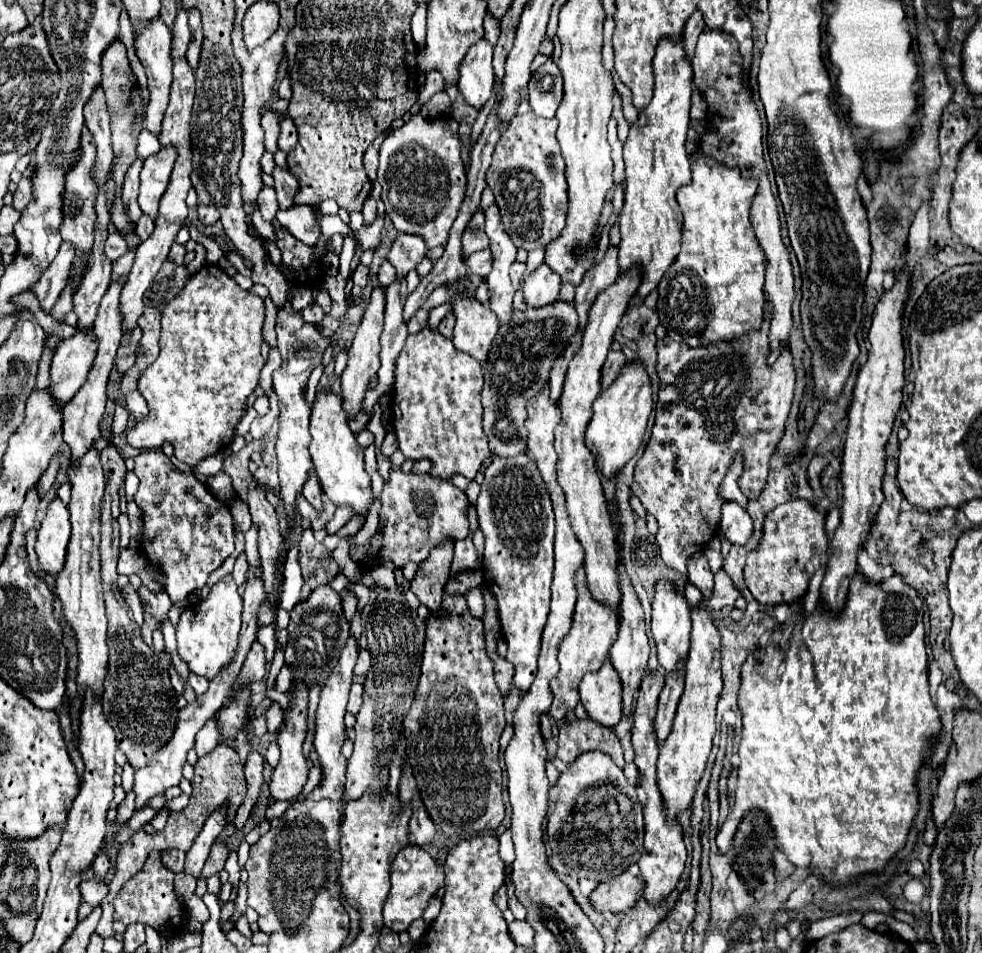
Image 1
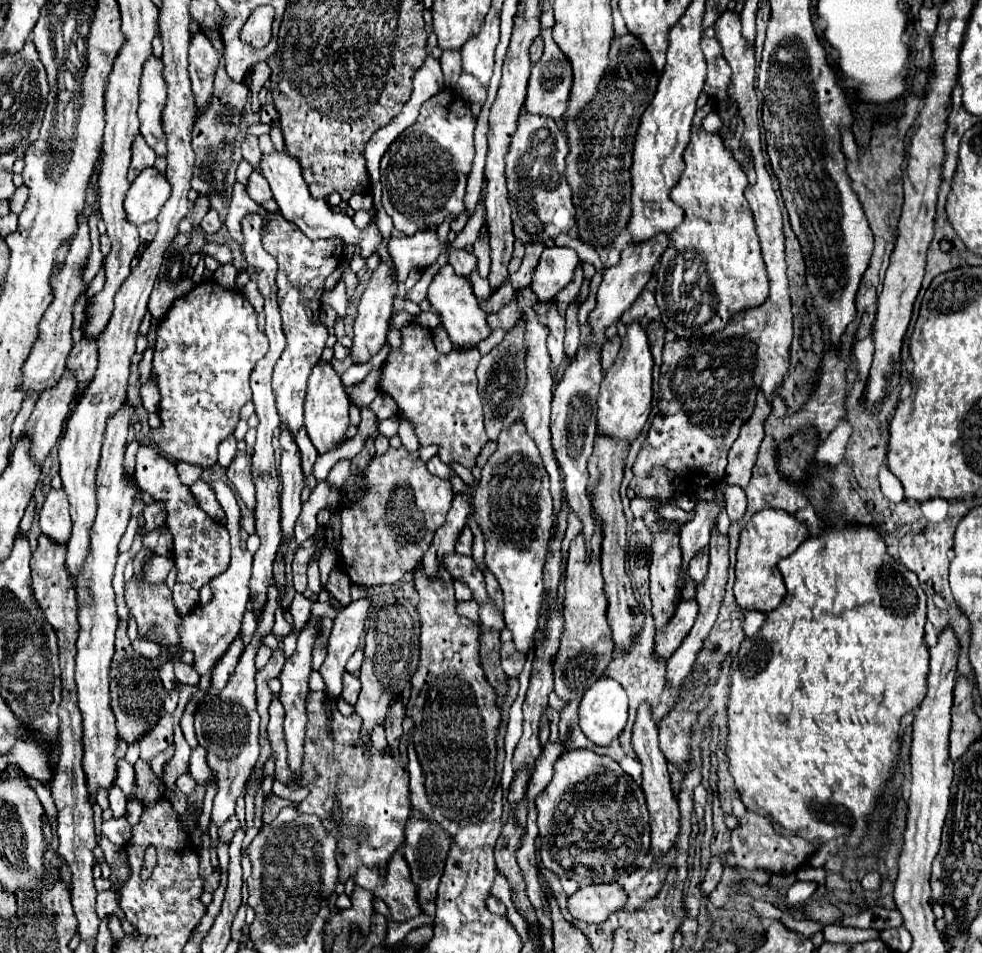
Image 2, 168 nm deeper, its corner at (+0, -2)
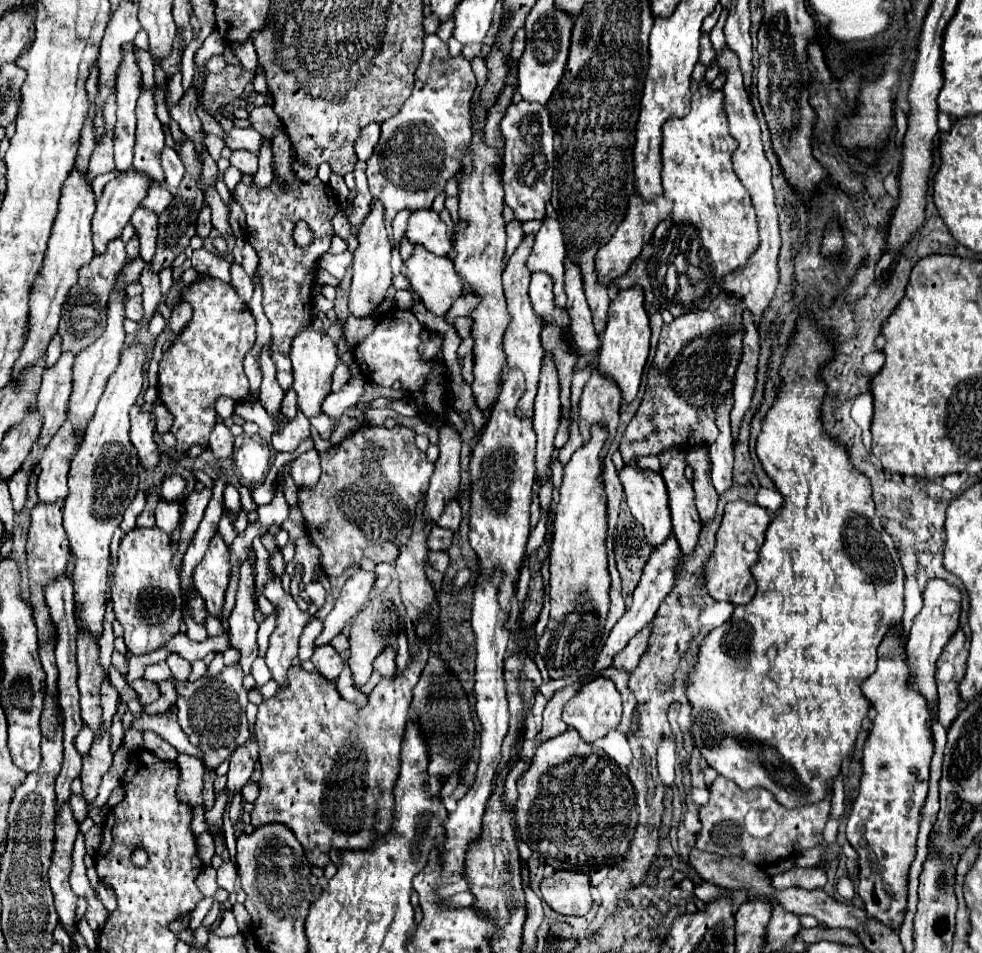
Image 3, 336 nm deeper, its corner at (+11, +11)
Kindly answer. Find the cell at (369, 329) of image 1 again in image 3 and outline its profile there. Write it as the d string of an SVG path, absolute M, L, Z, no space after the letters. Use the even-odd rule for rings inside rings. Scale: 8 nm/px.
M374 200L370 214L364 218L358 232L358 248L352 262L352 286L350 286L350 312L358 318L372 314L372 310L386 298L388 288L392 286L390 270L390 240L384 228L384 206L380 200Z

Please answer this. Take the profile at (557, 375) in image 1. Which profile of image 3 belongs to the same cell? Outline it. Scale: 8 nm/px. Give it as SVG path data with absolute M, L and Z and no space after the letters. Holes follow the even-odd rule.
M534 272L530 282L530 298L534 304L536 314L542 318L542 322L556 322L558 326L568 326L570 318L566 310L558 310L554 306L554 294L552 294L552 276L546 272Z

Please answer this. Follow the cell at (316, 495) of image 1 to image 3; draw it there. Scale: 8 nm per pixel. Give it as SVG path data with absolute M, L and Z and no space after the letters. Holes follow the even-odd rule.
M290 388L288 392L286 392L286 396L284 396L284 400L282 400L282 412L284 412L284 416L288 418L288 420L294 420L294 416L296 416L296 392L294 392L294 388Z

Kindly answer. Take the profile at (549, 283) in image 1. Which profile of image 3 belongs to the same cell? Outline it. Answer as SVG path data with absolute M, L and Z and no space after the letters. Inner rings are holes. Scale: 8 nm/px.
M546 216L538 234L534 236L534 248L528 258L530 272L548 272L554 278L556 306L566 308L564 294L564 238L560 236L560 224Z

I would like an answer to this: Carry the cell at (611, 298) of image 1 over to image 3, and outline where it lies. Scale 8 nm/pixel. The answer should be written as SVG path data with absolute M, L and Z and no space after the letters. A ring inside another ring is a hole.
M634 196L634 198L630 200L630 208L628 208L628 214L626 214L624 222L622 222L620 228L614 232L614 236L610 238L610 242L608 242L604 248L600 248L600 252L596 254L596 268L598 268L598 274L600 274L600 278L602 278L604 284L610 284L612 280L616 280L618 276L622 276L622 274L630 268L632 260L634 260L634 258L642 252L642 248L650 242L656 224L658 224L660 220L664 220L664 216L668 216L670 210L672 210L672 202L666 200L664 196L656 198L654 202L646 202L646 200L642 200L640 196Z

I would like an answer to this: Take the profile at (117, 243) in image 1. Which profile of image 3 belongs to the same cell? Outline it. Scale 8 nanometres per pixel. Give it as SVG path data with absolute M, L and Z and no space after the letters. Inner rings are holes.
M132 170L104 186L92 218L92 240L96 254L102 254L108 242L120 236L120 230L130 222L134 210L148 194L148 186L148 180Z

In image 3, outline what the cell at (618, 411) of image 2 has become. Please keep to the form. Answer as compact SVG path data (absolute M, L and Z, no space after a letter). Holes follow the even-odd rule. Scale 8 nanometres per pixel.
M642 286L624 288L618 292L618 296L610 302L608 312L608 326L602 334L602 346L600 346L600 362L598 368L606 376L614 378L622 390L622 400L628 404L636 398L642 370L650 352L650 322L648 314L644 310L644 290Z

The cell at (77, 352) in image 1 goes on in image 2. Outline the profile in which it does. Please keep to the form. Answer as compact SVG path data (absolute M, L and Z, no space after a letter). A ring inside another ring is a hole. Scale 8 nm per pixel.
M65 371L55 387L45 389L35 403L35 411L29 417L25 431L31 435L31 455L43 463L49 451L59 443L63 433L63 421L69 413L69 403L77 391L77 379L71 371Z

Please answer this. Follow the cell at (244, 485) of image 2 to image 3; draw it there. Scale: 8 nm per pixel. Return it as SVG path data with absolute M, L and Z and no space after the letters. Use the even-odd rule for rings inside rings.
M218 422L210 434L210 450L214 452L216 458L226 460L226 458L232 458L232 452L234 452L232 446L234 446L232 432L222 422Z

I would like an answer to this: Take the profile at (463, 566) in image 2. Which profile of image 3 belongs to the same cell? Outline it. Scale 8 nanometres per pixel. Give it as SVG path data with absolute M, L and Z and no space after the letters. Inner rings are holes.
M434 524L428 534L428 548L430 550L448 550L452 544L452 538L454 538L454 532Z

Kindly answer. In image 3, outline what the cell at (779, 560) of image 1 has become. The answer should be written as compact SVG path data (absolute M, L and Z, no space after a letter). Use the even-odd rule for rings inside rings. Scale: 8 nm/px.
M744 500L730 502L724 508L724 518L716 532L716 546L702 572L708 596L712 596L714 600L730 602L734 606L748 604L752 600L756 582L752 580L750 568L758 560L758 550L760 550L760 544L764 542L764 532L770 520L772 520L772 514L768 510L760 508L758 504L748 504Z

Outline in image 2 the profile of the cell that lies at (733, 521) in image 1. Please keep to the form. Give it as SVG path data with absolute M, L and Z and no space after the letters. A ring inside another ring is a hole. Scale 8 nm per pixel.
M723 481L717 485L719 489L723 489L725 493L725 501L727 501L727 515L731 519L731 523L739 521L747 509L747 499L745 499L745 491L739 487L727 487L723 485Z

